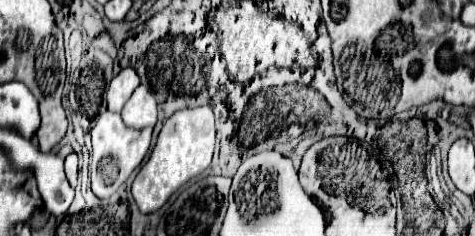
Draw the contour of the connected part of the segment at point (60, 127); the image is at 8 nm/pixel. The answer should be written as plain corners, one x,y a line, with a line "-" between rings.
32,91
42,107
42,129
38,129
38,145
42,151
50,151
66,133
68,121
64,107
60,103
62,95
42,95
42,91

